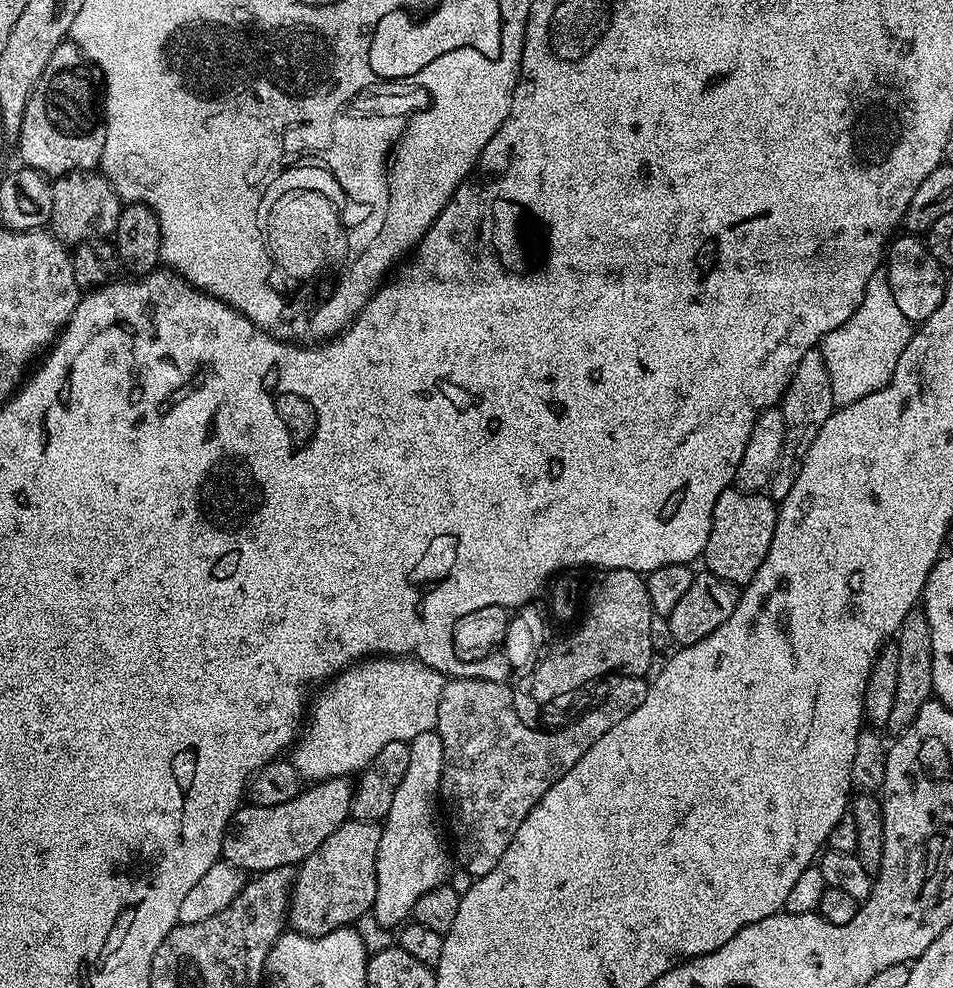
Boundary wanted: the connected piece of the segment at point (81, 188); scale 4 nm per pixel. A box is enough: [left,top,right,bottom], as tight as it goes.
[51,171,122,246]

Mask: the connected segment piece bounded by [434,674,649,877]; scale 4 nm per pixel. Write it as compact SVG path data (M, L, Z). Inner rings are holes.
M472 674L465 675L463 678L452 678L445 683L442 690L442 702L438 702L438 718L434 729L442 738L442 750L444 751L440 799L447 815L448 812L452 815L452 832L450 828L450 836L451 839L452 836L456 839L456 848L454 844L455 859L458 861L459 867L468 871L472 877L490 874L490 870L494 870L494 866L498 866L498 862L502 859L502 854L506 854L506 846L510 846L514 834L518 834L518 826L522 826L526 814L530 814L530 810L534 810L534 806L544 797L546 790L550 790L550 786L554 786L554 782L558 782L558 778L562 778L562 774L569 772L574 766L574 762L578 762L578 758L582 758L582 754L586 754L586 750L590 750L590 746L594 746L594 742L598 742L598 738L602 738L602 734L606 734L606 730L610 730L610 726L618 726L618 722L622 722L622 718L626 718L626 714L634 714L634 710L638 710L638 706L642 706L642 702L648 693L649 685L649 681L644 676L617 675L613 680L616 681L613 682L612 689L605 694L604 701L597 708L590 709L585 716L578 717L573 724L568 724L565 728L558 729L557 732L539 732L541 730L539 727L524 724L522 718L518 718L518 714L514 714L512 689L507 683L499 684L489 680L481 680Z

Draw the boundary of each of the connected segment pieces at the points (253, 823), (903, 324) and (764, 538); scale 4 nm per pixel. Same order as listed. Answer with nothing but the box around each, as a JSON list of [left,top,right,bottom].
[[220,776,353,874],[822,271,914,406],[702,486,777,584]]

